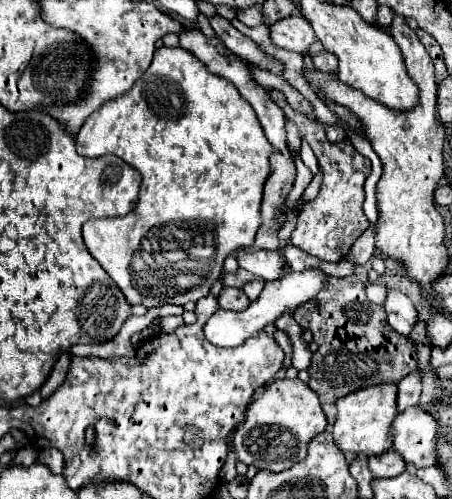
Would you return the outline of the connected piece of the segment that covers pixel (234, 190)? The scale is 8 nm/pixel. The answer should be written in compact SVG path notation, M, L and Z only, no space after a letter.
M162 46L156 50L150 68L142 74L142 106L140 80L112 104L116 102L122 104L122 108L112 110L112 114L110 100L90 114L74 136L76 150L86 158L104 154L122 158L140 172L140 194L130 214L122 218L88 220L82 226L86 248L118 284L130 304L156 308L196 302L210 292L214 280L222 274L224 258L238 248L252 246L260 226L262 188L270 172L268 158L276 150L266 140L252 106L238 90L226 82L226 78L210 74L206 66L184 48Z

